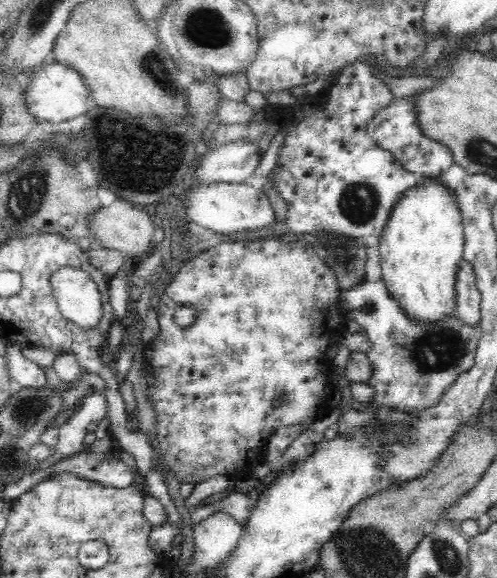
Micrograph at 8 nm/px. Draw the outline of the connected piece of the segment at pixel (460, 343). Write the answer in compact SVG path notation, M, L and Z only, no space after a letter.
M365 280L358 287L350 291L343 291L339 296L340 311L345 320L355 320L361 330L369 338L371 348L367 352L370 377L367 384L373 389L371 404L375 407L392 408L393 410L422 409L434 405L440 394L451 385L456 377L467 372L475 365L476 349L478 348L477 330L465 325L459 317L452 315L443 318L435 324L414 324L399 308L399 303L391 298L391 294L384 287L383 280Z

